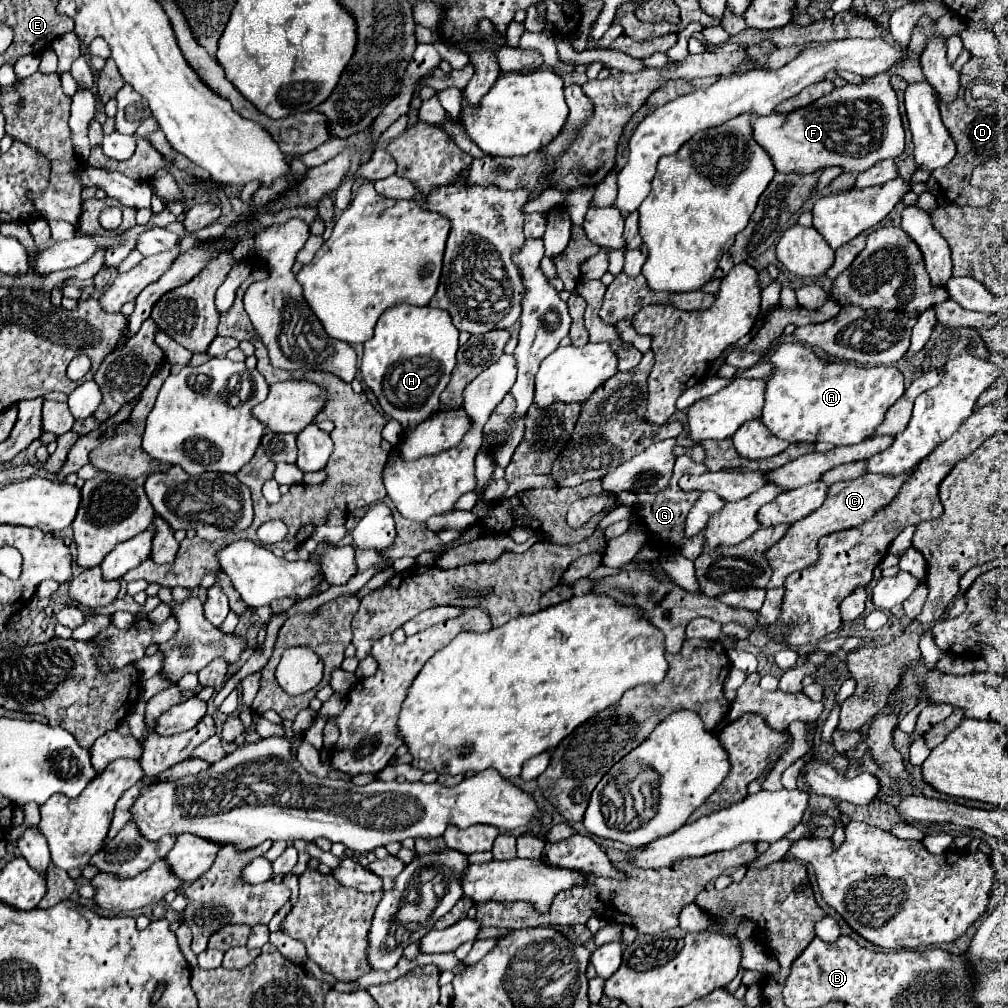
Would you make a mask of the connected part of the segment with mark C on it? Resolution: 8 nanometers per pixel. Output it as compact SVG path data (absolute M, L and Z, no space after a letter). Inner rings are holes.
M915 468L905 472L905 474L899 474L899 476L885 476L885 474L869 472L869 474L861 476L861 478L843 480L843 482L833 484L825 504L821 508L817 508L815 512L811 512L811 516L805 516L803 520L791 524L787 536L783 540L779 540L779 544L775 544L773 548L767 550L767 558L771 560L771 566L773 566L773 576L771 576L769 588L783 586L783 582L785 582L785 578L789 574L793 574L797 570L805 570L805 568L817 564L819 562L817 542L819 542L821 536L837 532L837 530L859 526L859 524L867 522L869 518L873 518L881 508L889 506L895 500L901 486L913 476L913 472L915 472Z

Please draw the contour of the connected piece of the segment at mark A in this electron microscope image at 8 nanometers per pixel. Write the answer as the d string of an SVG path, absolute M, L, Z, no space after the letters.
M785 342L769 356L777 372L767 378L763 424L787 442L829 442L833 446L859 444L875 434L883 416L903 392L903 374L897 366L857 366L855 362L823 364L811 348Z

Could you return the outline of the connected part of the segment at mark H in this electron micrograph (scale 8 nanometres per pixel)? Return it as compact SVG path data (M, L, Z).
M393 306L387 312L381 314L375 336L365 342L363 358L361 358L361 374L363 382L371 392L377 396L383 412L389 418L395 418L403 424L403 428L413 428L419 424L419 420L425 420L427 416L433 416L439 410L439 396L445 390L451 372L455 368L455 356L459 350L459 330L453 326L451 316L443 310L429 308L429 306Z

